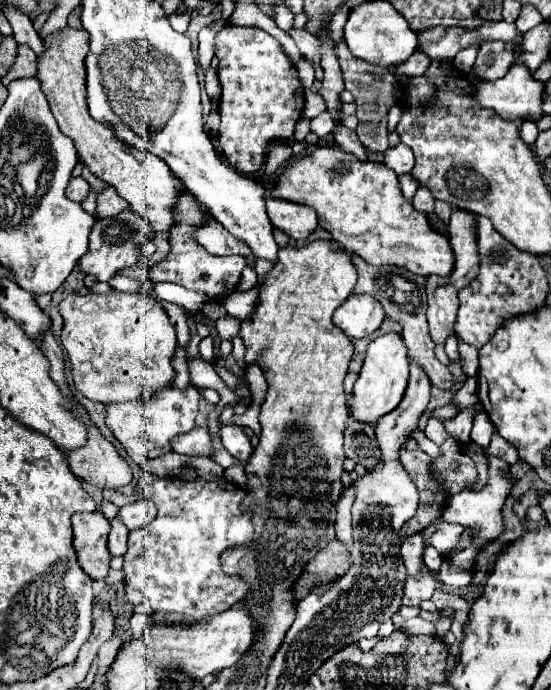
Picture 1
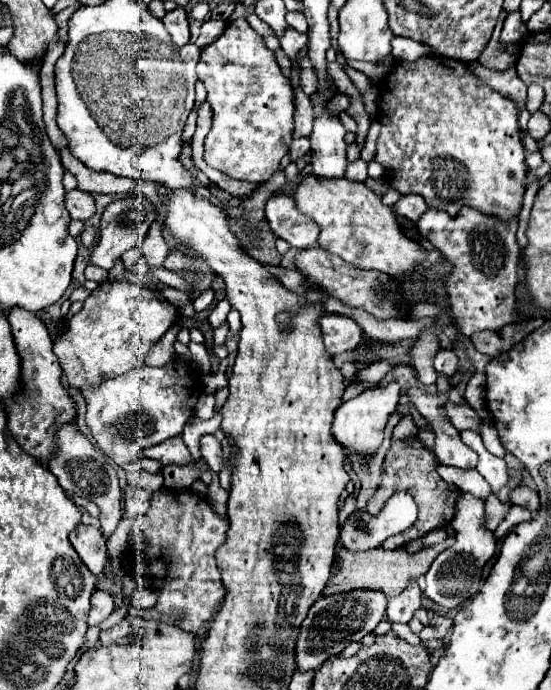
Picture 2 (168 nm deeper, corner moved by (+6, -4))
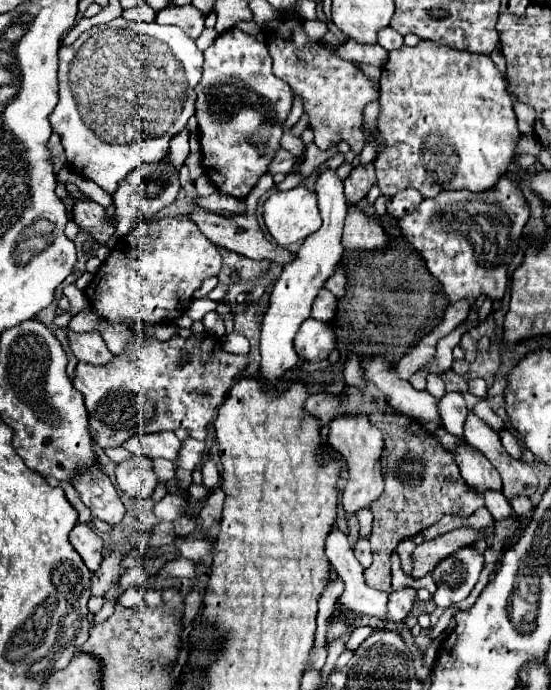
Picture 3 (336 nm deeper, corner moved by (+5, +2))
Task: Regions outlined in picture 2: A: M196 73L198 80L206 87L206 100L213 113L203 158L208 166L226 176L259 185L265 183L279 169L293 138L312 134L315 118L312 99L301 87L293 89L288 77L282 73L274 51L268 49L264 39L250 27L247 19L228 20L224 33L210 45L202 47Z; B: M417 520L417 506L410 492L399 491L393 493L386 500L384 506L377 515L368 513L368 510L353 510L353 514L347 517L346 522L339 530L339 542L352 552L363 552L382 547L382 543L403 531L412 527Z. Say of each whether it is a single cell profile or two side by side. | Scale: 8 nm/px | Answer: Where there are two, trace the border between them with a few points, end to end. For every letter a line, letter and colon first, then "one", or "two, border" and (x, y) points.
A: two, border (293, 89), (294, 113), (293, 137)
B: one

